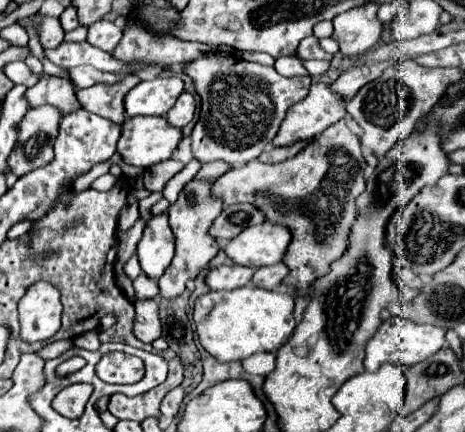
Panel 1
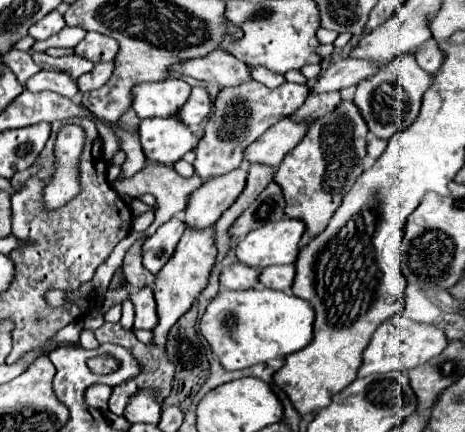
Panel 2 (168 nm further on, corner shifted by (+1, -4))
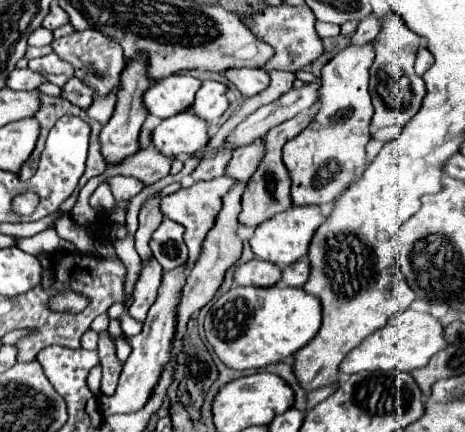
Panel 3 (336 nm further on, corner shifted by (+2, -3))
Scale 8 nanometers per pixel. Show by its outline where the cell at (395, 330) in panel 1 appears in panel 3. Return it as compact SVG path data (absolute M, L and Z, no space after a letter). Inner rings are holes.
M405 309L397 313L383 329L375 331L369 335L359 347L355 347L347 357L341 361L341 373L353 375L361 371L413 371L417 367L423 367L435 353L443 351L447 347L443 339L443 327L441 323L427 315L427 313L417 313L413 309Z

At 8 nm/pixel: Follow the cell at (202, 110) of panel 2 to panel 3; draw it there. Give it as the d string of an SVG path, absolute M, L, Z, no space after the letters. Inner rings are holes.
M203 81L191 109L197 117L201 117L203 121L209 123L209 121L219 119L227 107L229 107L227 87L217 81Z

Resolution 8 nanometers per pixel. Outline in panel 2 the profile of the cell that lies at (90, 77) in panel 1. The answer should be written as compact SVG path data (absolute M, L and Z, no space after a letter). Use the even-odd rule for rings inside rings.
M40 70L26 82L26 90L30 92L42 92L42 90L52 90L60 96L74 98L78 94L76 80L66 76L64 72L54 72L54 70Z

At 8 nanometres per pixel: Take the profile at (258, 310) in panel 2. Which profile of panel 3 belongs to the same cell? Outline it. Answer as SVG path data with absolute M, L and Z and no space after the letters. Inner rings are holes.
M231 287L225 295L221 295L205 315L205 337L213 345L215 355L231 369L245 371L245 369L261 369L265 365L277 363L283 357L293 355L301 347L305 347L319 331L321 325L321 303L305 293L303 289L293 287Z

